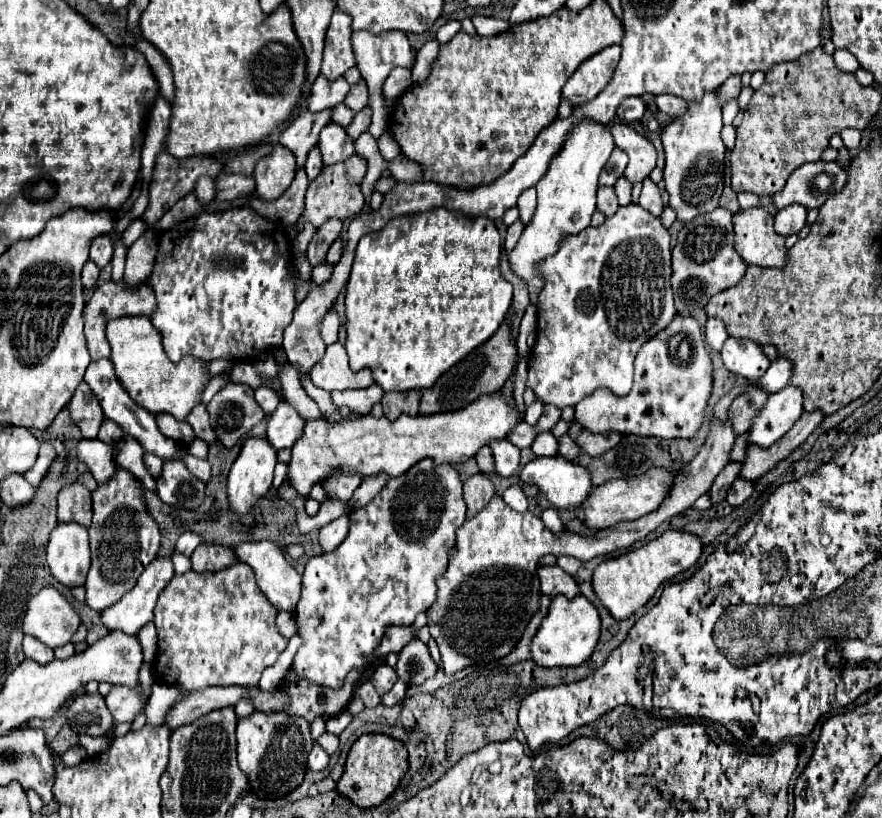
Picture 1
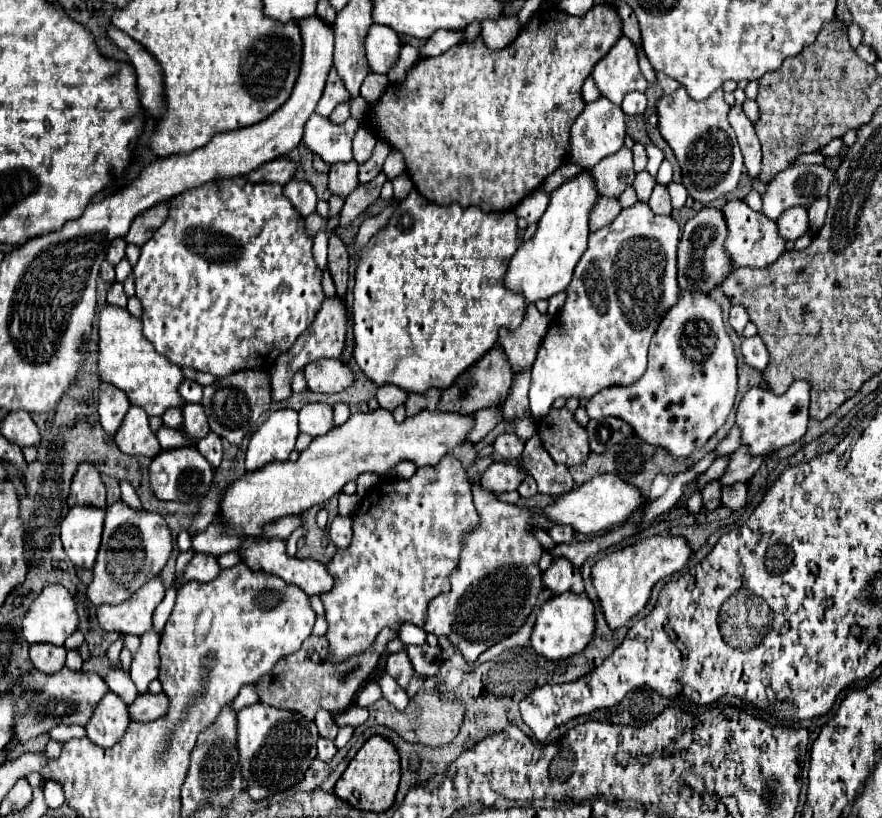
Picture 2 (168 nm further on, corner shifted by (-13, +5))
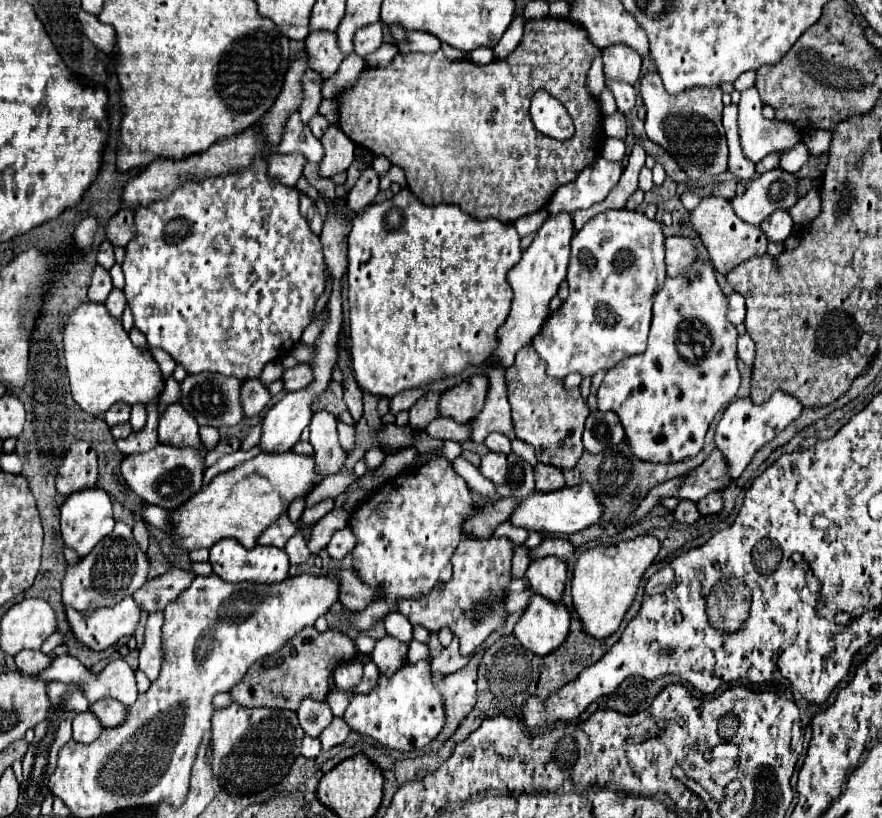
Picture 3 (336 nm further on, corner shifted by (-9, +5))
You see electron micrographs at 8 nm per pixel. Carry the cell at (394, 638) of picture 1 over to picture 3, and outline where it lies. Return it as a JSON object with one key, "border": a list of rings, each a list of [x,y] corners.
{"border":[[[306,628],[298,638],[292,638],[282,650],[280,658],[278,654],[272,654],[270,658],[262,658],[262,662],[256,662],[246,672],[246,678],[230,690],[234,702],[246,706],[246,708],[288,708],[298,710],[300,702],[304,698],[314,698],[318,702],[324,702],[330,692],[330,680],[338,664],[352,662],[354,656],[358,656],[358,648],[346,634],[338,630],[326,630],[324,634],[318,634],[316,628]]]}

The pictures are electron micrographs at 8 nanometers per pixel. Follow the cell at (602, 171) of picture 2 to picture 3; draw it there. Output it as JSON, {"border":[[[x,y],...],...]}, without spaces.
{"border":[[[598,156],[594,164],[584,168],[574,182],[562,184],[554,192],[548,212],[572,214],[574,210],[590,208],[602,202],[608,196],[608,192],[618,184],[622,176],[622,168],[624,168],[622,162],[610,162],[604,156]]]}

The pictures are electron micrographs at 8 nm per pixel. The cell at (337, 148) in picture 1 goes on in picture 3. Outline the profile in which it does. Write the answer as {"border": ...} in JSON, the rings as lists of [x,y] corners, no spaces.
{"border":[[[292,114],[290,122],[286,124],[286,130],[284,130],[284,138],[280,142],[278,148],[274,148],[274,152],[280,152],[280,154],[302,154],[308,162],[314,162],[314,164],[320,164],[322,158],[324,158],[324,146],[320,142],[320,138],[316,138],[308,124],[304,124],[300,120],[300,114]]]}

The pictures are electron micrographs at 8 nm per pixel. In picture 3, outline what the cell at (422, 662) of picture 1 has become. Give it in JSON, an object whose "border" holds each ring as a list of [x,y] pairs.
{"border":[[[418,640],[408,642],[408,664],[414,664],[418,660],[430,660],[430,648]]]}

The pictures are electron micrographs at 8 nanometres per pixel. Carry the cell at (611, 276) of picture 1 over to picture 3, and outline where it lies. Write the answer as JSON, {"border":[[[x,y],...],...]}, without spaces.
{"border":[[[608,210],[594,216],[582,230],[572,238],[570,266],[568,266],[568,286],[570,294],[566,302],[554,310],[544,322],[538,336],[532,340],[532,348],[546,362],[546,372],[550,378],[562,380],[568,374],[582,374],[582,378],[592,378],[598,372],[610,372],[624,358],[642,354],[646,350],[648,328],[652,320],[652,302],[666,280],[664,264],[664,232],[662,224],[646,218],[642,212],[630,210]]]}

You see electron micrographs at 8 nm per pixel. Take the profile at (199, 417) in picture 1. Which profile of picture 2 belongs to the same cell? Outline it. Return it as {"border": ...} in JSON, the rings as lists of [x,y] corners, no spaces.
{"border":[[[188,404],[188,406],[182,408],[182,416],[184,416],[182,430],[186,432],[190,442],[198,442],[200,438],[204,438],[210,432],[208,420],[206,420],[206,414],[204,414],[202,406]]]}

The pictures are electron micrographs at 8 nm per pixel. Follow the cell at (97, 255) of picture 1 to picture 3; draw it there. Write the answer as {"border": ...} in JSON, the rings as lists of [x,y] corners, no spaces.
{"border":[[[104,240],[102,244],[100,244],[100,250],[98,250],[98,264],[100,266],[104,266],[106,270],[110,270],[112,266],[114,266],[114,246],[112,246],[112,242],[108,242],[108,240]]]}

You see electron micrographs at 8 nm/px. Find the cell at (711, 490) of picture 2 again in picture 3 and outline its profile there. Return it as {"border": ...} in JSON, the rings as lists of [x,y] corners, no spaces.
{"border":[[[682,500],[678,504],[678,508],[674,510],[674,518],[678,522],[688,522],[688,524],[694,524],[698,518],[700,518],[700,510],[698,510],[698,504],[692,502],[692,500]]]}

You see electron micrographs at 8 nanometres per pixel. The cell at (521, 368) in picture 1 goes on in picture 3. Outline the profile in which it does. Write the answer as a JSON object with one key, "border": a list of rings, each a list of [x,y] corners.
{"border":[[[536,464],[534,466],[534,480],[536,480],[536,492],[554,492],[566,486],[562,470],[550,464]]]}

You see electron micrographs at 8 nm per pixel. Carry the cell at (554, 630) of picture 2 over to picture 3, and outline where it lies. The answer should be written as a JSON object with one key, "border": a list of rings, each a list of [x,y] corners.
{"border":[[[534,594],[524,616],[514,626],[514,636],[530,652],[546,656],[566,642],[570,624],[572,616],[566,604],[556,604],[540,594]]]}

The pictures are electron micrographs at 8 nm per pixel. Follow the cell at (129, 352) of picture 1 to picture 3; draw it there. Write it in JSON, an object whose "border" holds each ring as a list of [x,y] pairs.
{"border":[[[88,302],[70,314],[64,330],[64,348],[72,398],[82,410],[94,416],[102,416],[114,402],[148,406],[164,388],[164,376],[152,352],[148,348],[136,348],[122,322],[104,304]]]}

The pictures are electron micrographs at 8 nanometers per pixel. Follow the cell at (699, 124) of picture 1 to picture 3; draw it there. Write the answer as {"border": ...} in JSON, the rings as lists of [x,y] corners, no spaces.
{"border":[[[648,74],[642,78],[640,94],[646,106],[646,136],[670,152],[690,180],[714,178],[728,170],[728,144],[722,126],[724,104],[718,86],[714,90],[696,88],[686,90],[686,94],[668,94],[658,74]]]}

